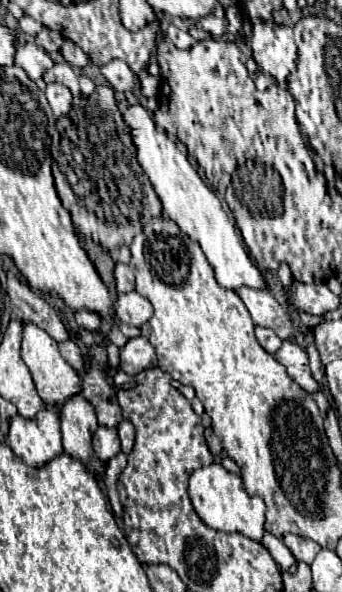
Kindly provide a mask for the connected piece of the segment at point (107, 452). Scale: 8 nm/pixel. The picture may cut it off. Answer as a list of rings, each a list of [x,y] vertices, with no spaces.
[[[99,427],[93,435],[93,449],[101,461],[109,461],[111,457],[115,457],[121,451],[117,431],[109,427]]]

